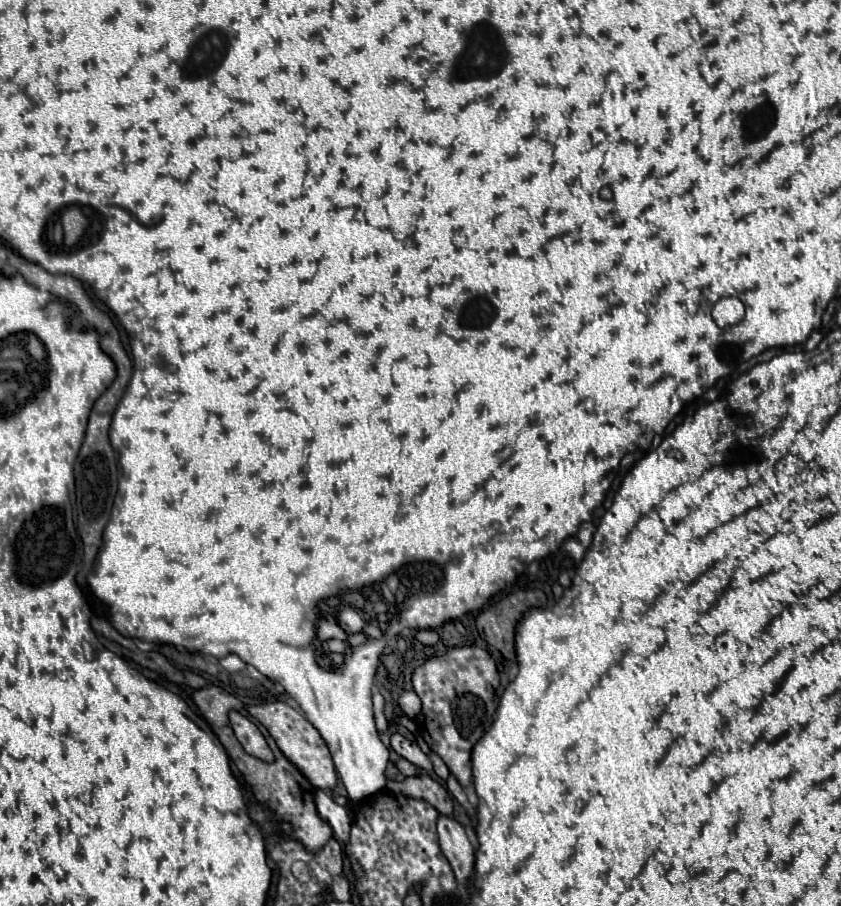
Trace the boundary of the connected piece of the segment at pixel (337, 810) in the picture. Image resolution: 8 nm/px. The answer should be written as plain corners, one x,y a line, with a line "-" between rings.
316,788
316,810
322,816
322,820
326,820
332,830
334,830
334,838
344,844
350,836
350,806
340,806
332,800
330,794
322,792

